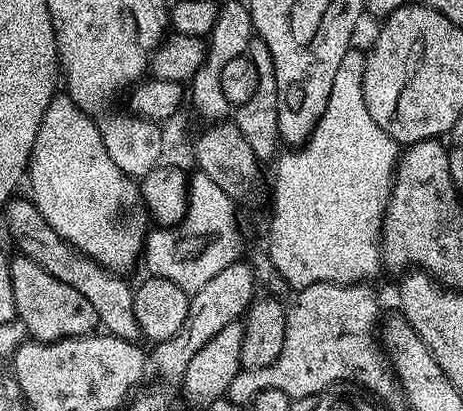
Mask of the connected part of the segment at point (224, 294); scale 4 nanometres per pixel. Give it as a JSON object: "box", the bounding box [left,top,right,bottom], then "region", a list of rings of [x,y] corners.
{"box":[150,262,258,384],"region":[[[244,262],[230,264],[226,269],[222,269],[222,273],[217,273],[212,280],[206,281],[202,289],[195,291],[189,298],[188,319],[182,325],[182,329],[178,329],[174,337],[155,344],[156,352],[151,352],[150,363],[155,374],[157,371],[166,382],[179,384],[186,373],[186,365],[190,365],[194,358],[194,353],[198,353],[198,349],[202,349],[206,341],[222,333],[226,325],[237,322],[252,306],[258,295],[256,275],[252,272],[251,265]]]}

